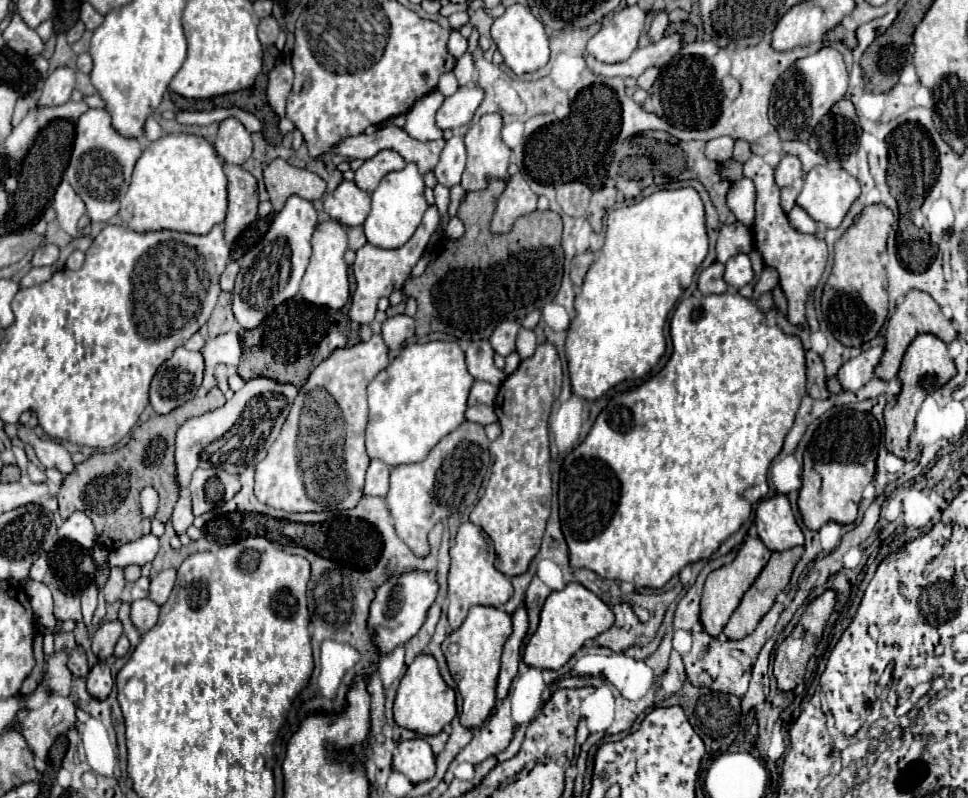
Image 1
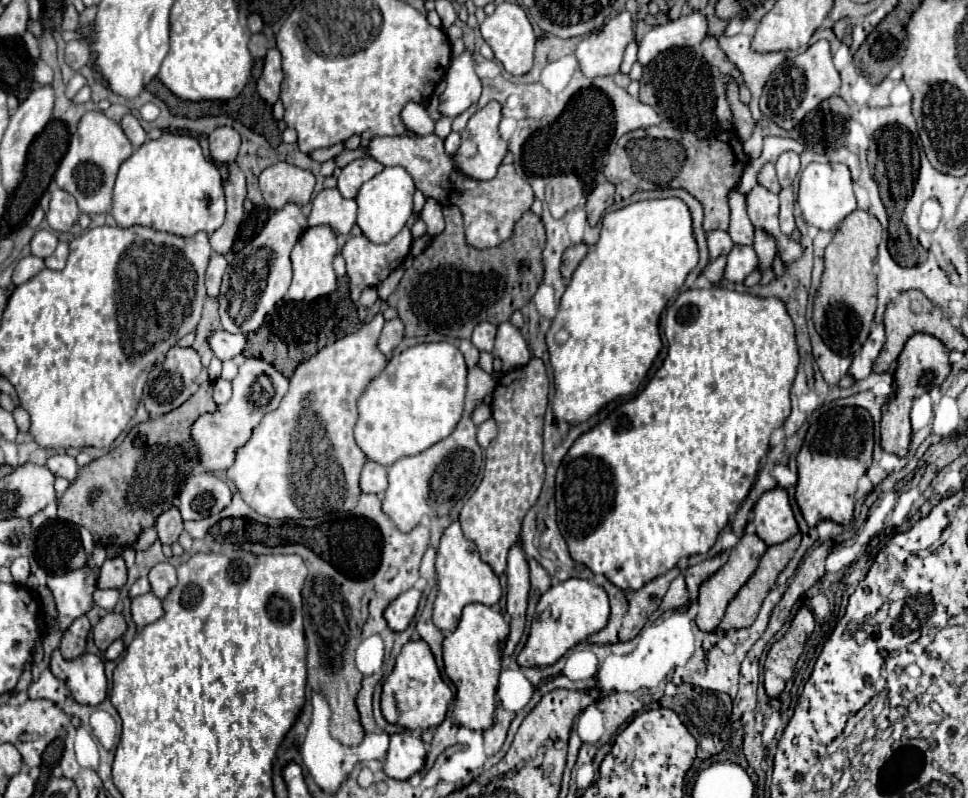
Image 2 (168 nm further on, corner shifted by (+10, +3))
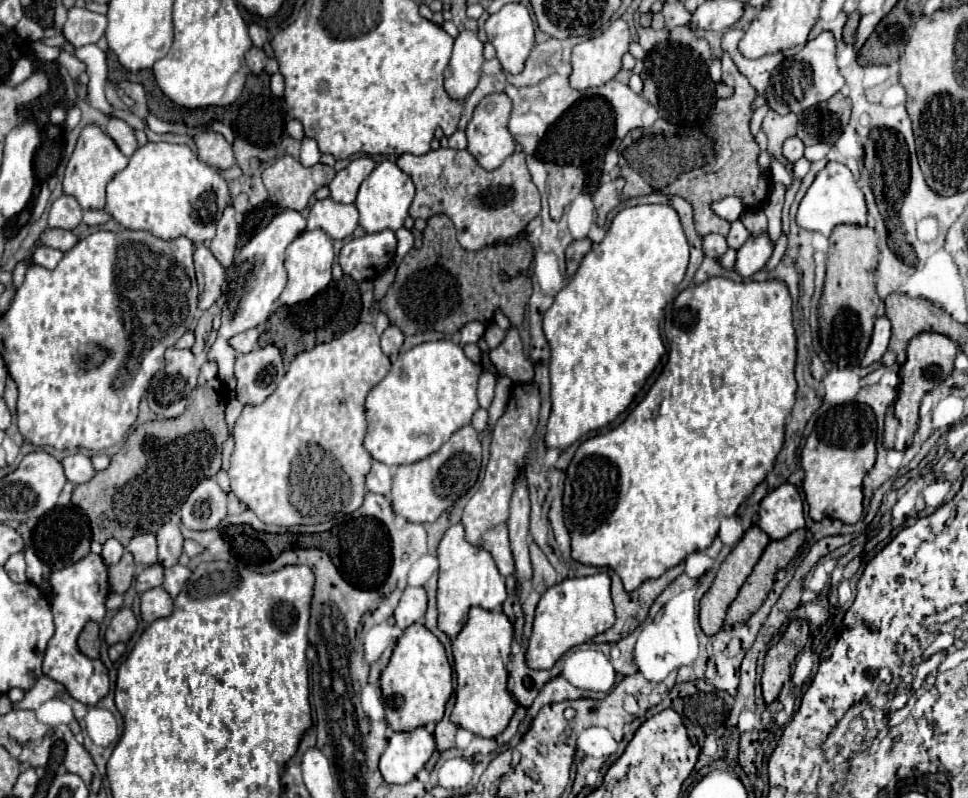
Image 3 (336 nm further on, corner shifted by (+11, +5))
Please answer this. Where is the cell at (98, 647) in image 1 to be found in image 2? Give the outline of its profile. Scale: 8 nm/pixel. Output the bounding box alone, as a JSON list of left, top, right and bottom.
[92,613,126,653]

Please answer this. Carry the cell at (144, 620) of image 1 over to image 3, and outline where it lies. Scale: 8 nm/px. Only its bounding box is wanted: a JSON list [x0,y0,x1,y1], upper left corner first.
[141,587,173,623]

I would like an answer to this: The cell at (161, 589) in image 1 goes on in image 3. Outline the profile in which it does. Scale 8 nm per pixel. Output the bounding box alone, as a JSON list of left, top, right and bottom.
[163,565,191,599]

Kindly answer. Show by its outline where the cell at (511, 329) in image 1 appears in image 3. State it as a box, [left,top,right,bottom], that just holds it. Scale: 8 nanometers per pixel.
[461,321,485,343]

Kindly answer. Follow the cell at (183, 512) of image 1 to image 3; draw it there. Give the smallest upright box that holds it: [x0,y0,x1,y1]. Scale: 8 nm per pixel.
[157,521,183,567]

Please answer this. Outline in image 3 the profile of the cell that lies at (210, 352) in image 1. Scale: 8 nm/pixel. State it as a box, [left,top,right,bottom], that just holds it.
[231,327,261,353]

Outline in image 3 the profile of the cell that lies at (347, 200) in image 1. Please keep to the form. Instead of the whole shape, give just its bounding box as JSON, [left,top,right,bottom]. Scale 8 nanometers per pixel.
[307,197,359,239]

